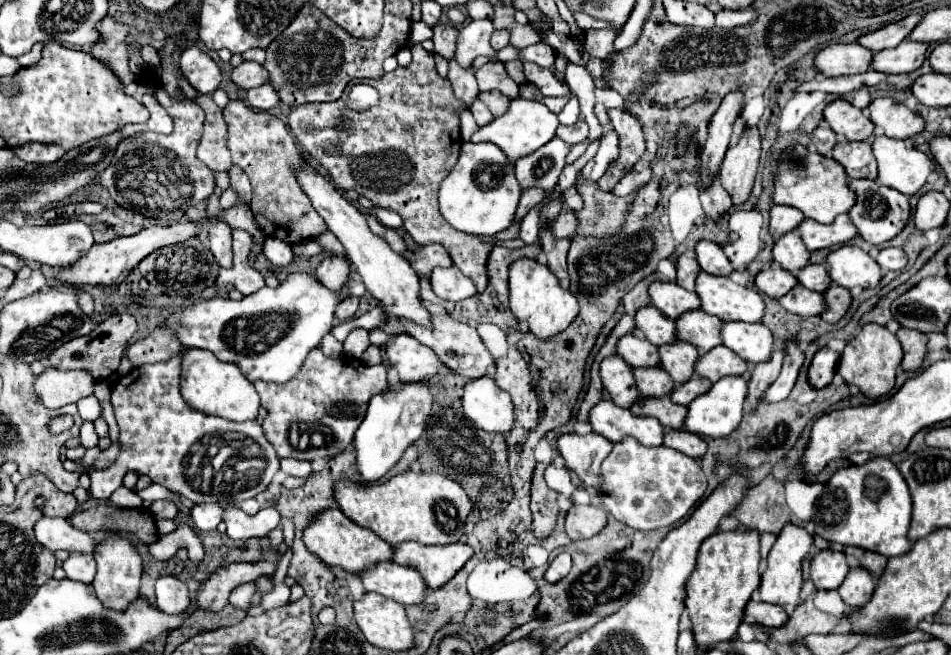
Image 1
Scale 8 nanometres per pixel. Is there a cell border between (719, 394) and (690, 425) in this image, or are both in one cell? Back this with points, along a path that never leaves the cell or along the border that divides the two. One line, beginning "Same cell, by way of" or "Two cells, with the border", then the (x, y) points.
Same cell, by way of (701, 406)

